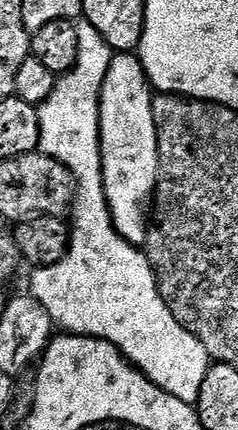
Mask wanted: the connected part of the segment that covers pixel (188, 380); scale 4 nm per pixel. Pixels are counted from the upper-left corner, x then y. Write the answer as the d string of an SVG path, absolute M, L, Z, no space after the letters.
M81 18L75 21L75 25L78 30L78 62L57 79L56 89L52 91L50 98L46 98L38 106L39 151L64 164L75 180L75 201L70 209L68 253L62 258L62 262L54 262L54 266L38 268L31 273L33 276L30 295L42 302L42 306L46 306L46 314L50 314L57 329L73 336L93 336L110 342L150 382L174 394L174 398L195 405L199 401L202 382L210 367L210 357L202 342L198 342L198 338L194 338L194 334L190 334L180 325L178 318L170 314L156 285L156 275L147 255L126 242L126 238L122 238L112 221L102 178L100 95L114 53L106 38L102 38L102 34L98 34L98 30L94 30L88 20Z

